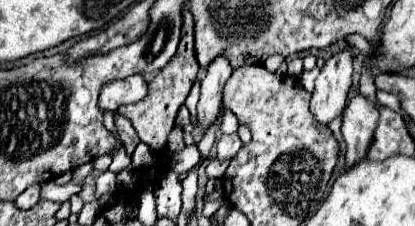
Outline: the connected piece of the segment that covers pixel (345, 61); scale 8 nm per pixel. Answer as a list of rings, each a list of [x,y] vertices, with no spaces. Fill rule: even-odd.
[[[342,50],[322,66],[310,100],[310,112],[320,124],[328,124],[344,112],[352,86],[352,52]]]

